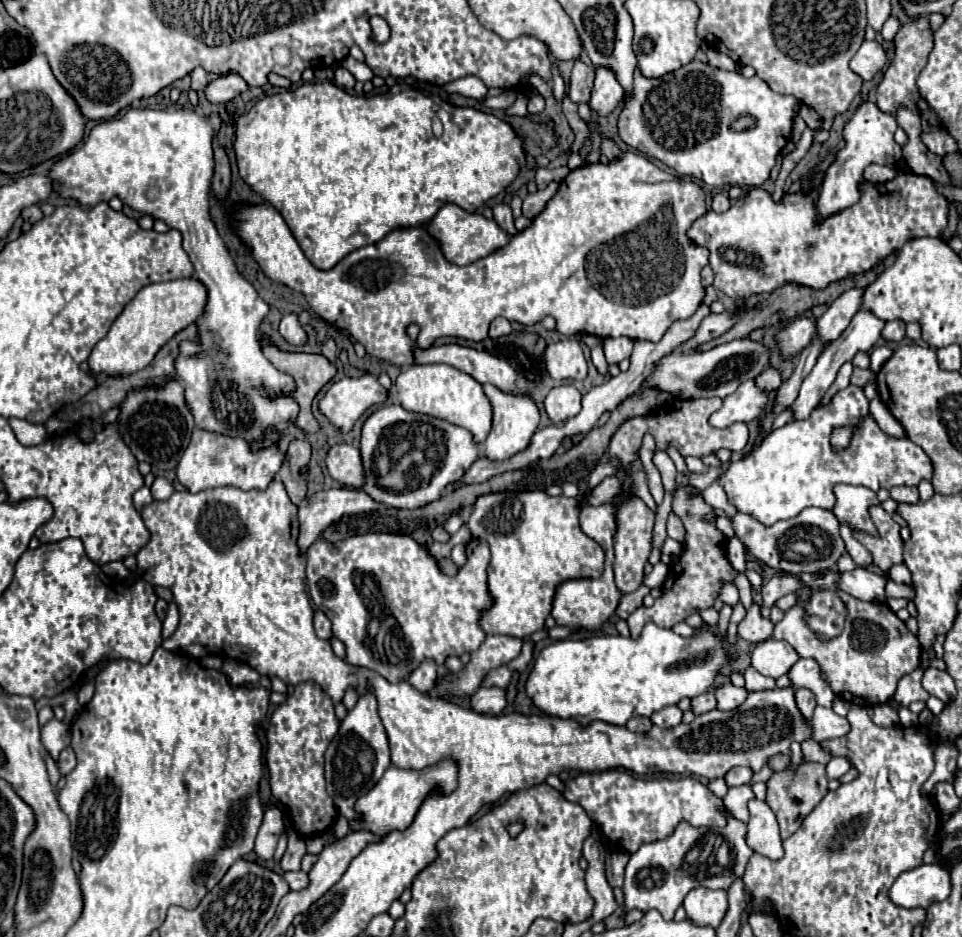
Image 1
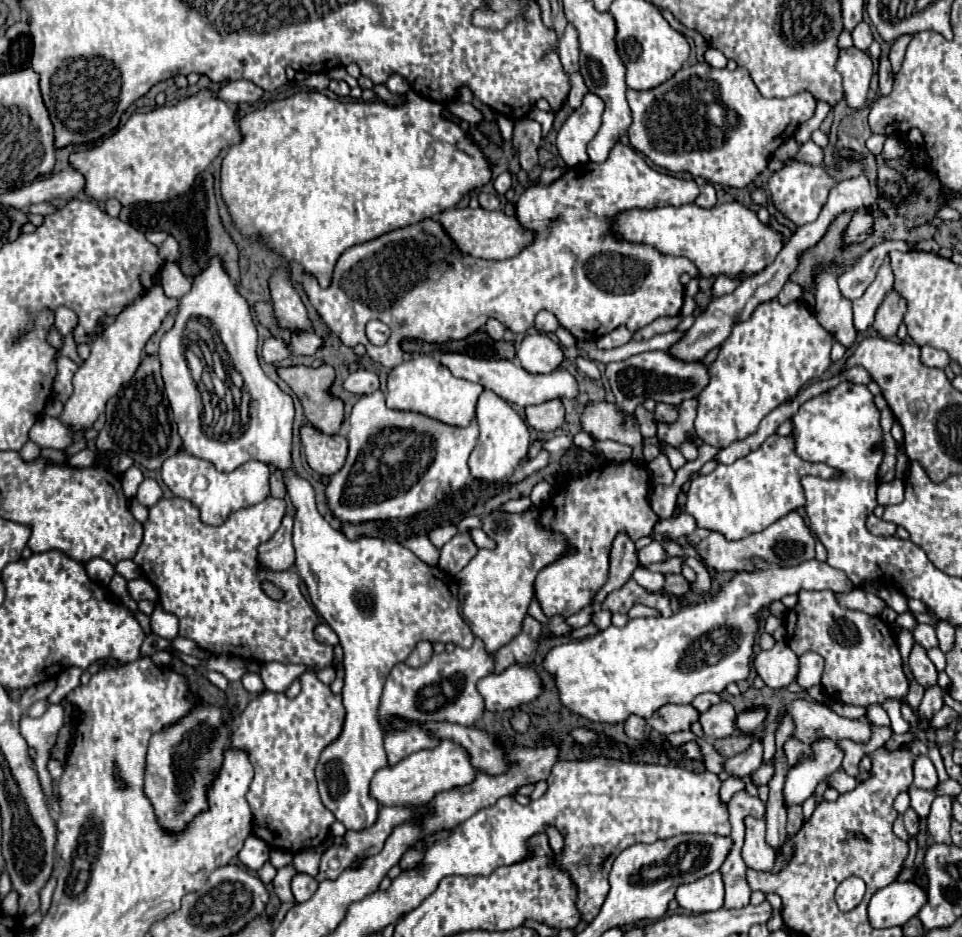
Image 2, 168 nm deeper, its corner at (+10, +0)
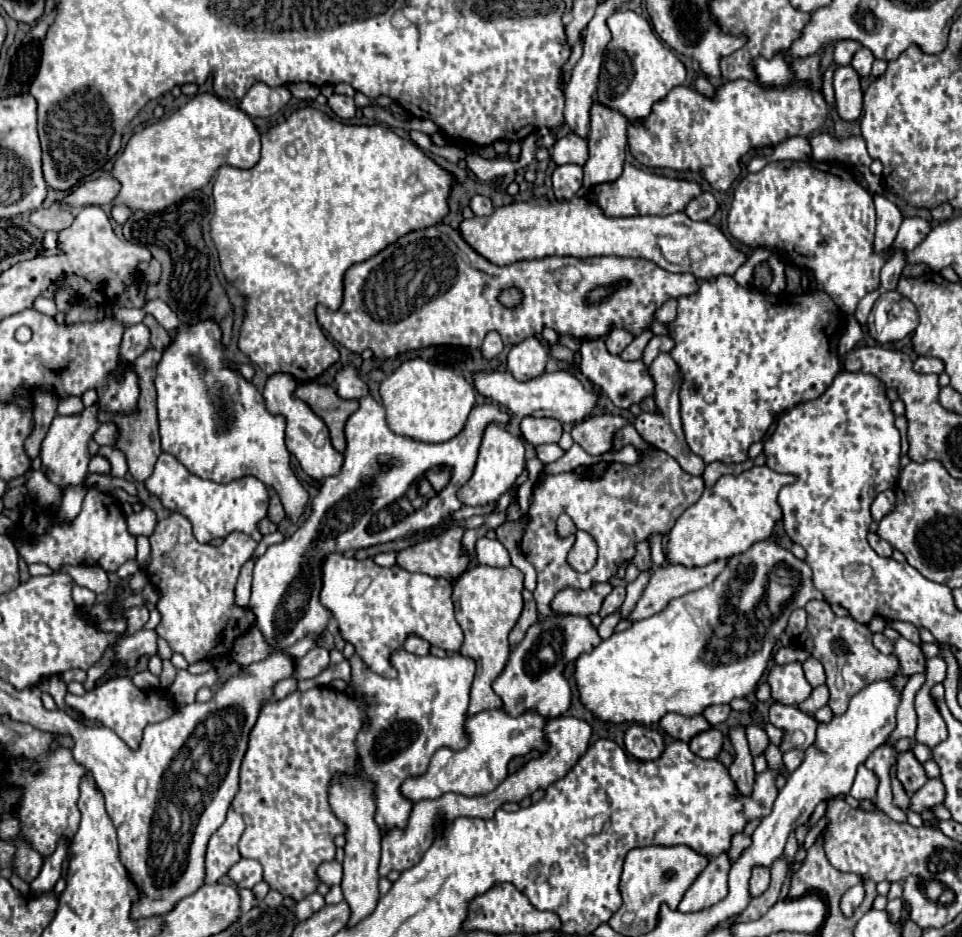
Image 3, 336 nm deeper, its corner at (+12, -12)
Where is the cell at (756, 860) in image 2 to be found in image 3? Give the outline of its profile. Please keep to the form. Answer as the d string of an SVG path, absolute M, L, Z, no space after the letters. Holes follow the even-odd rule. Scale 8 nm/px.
M754 867L752 879L750 879L750 895L758 897L762 895L770 885L770 869L768 867Z

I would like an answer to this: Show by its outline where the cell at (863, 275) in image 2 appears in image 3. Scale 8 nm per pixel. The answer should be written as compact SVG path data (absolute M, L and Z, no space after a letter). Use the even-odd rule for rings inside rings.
M874 195L876 205L876 251L884 251L894 243L898 227L902 223L900 209L884 195Z

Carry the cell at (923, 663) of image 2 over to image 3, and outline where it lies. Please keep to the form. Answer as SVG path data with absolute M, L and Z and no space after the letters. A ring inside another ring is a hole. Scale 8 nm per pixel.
M898 637L894 641L894 655L900 661L900 671L908 677L912 677L914 673L926 671L926 657L922 655L920 647L916 647L914 643L910 643L904 637Z

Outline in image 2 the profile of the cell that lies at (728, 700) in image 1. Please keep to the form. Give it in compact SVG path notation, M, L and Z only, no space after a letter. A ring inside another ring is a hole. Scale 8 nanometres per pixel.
M720 701L718 705L712 705L708 711L700 713L704 735L710 739L730 737L734 733L734 717L736 711L728 701Z

